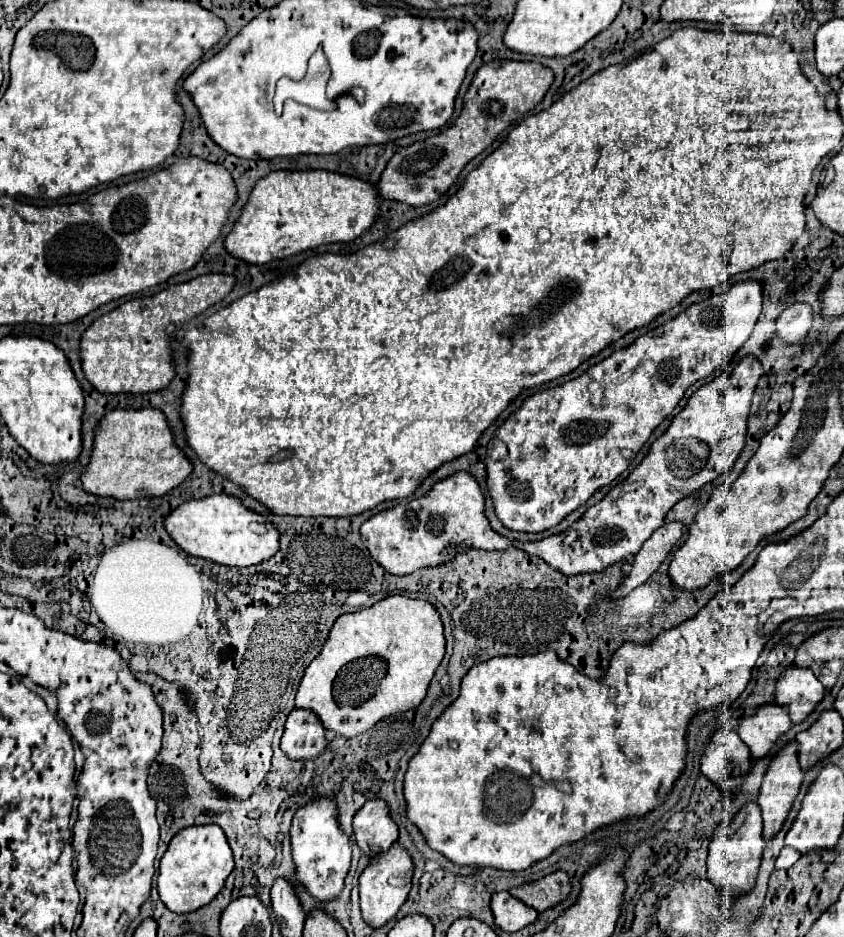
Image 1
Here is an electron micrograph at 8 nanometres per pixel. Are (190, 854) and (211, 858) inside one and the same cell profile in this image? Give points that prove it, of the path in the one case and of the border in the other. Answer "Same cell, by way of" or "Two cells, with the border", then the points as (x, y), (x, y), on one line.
Same cell, by way of (201, 848)

